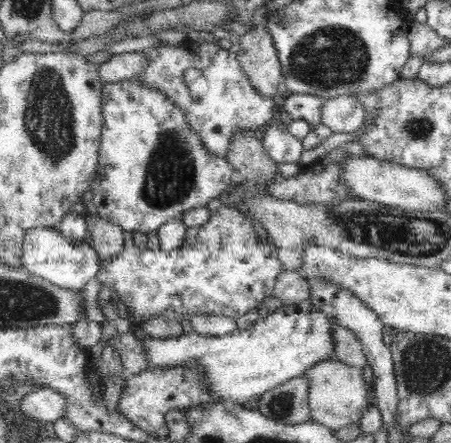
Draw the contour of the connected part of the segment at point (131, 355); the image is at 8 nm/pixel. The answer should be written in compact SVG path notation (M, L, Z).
M132 331L115 335L106 342L106 345L120 354L127 374L141 373L147 369L144 348Z

